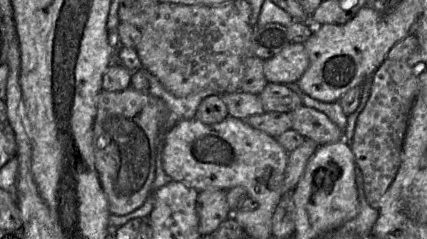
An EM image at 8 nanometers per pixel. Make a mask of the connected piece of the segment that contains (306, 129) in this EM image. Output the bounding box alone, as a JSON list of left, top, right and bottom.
[289,105,344,145]

